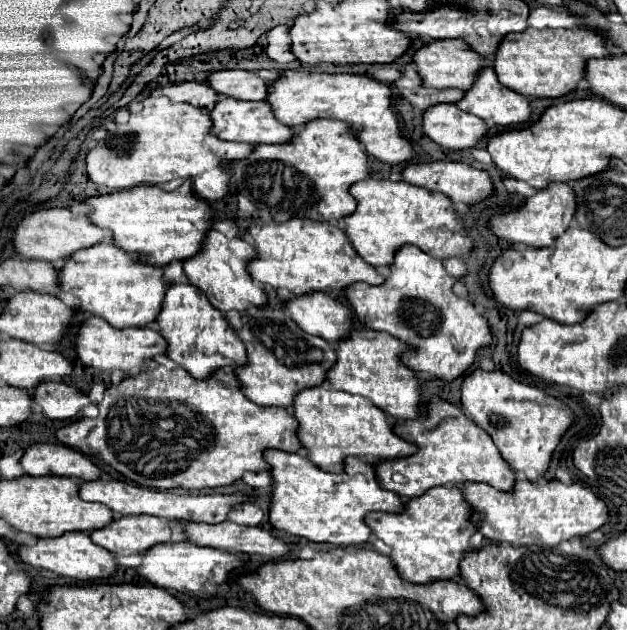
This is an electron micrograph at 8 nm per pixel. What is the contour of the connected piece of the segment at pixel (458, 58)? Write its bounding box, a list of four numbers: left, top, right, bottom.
[414,40,492,90]

